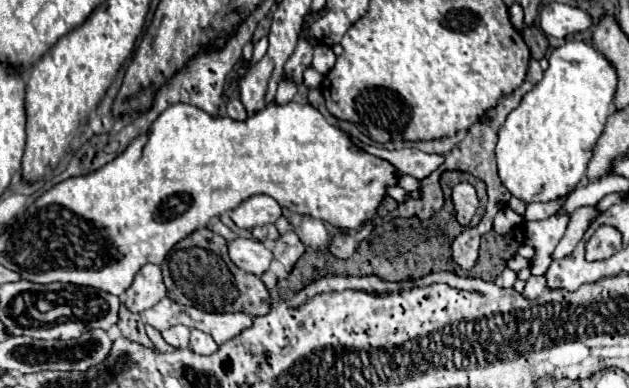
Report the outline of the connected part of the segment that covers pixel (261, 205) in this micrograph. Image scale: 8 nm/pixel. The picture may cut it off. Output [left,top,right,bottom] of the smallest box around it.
[231,194,281,228]

